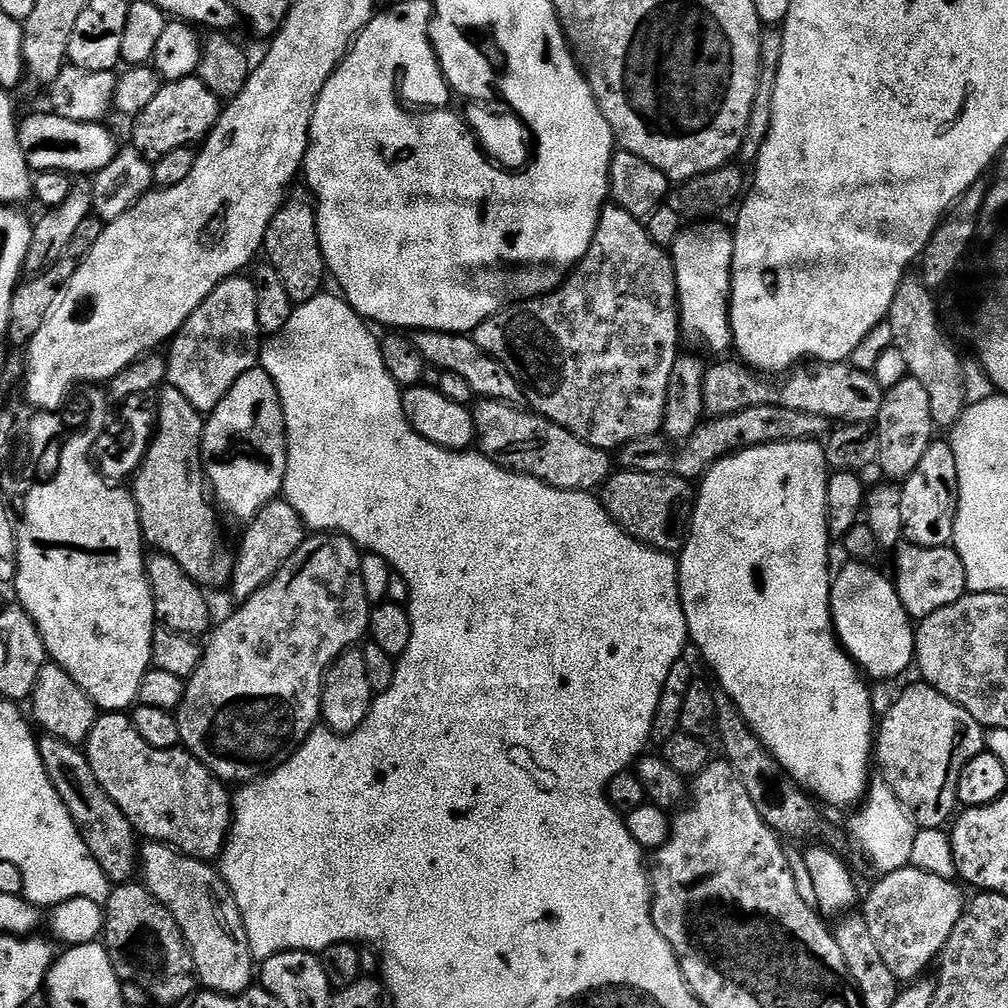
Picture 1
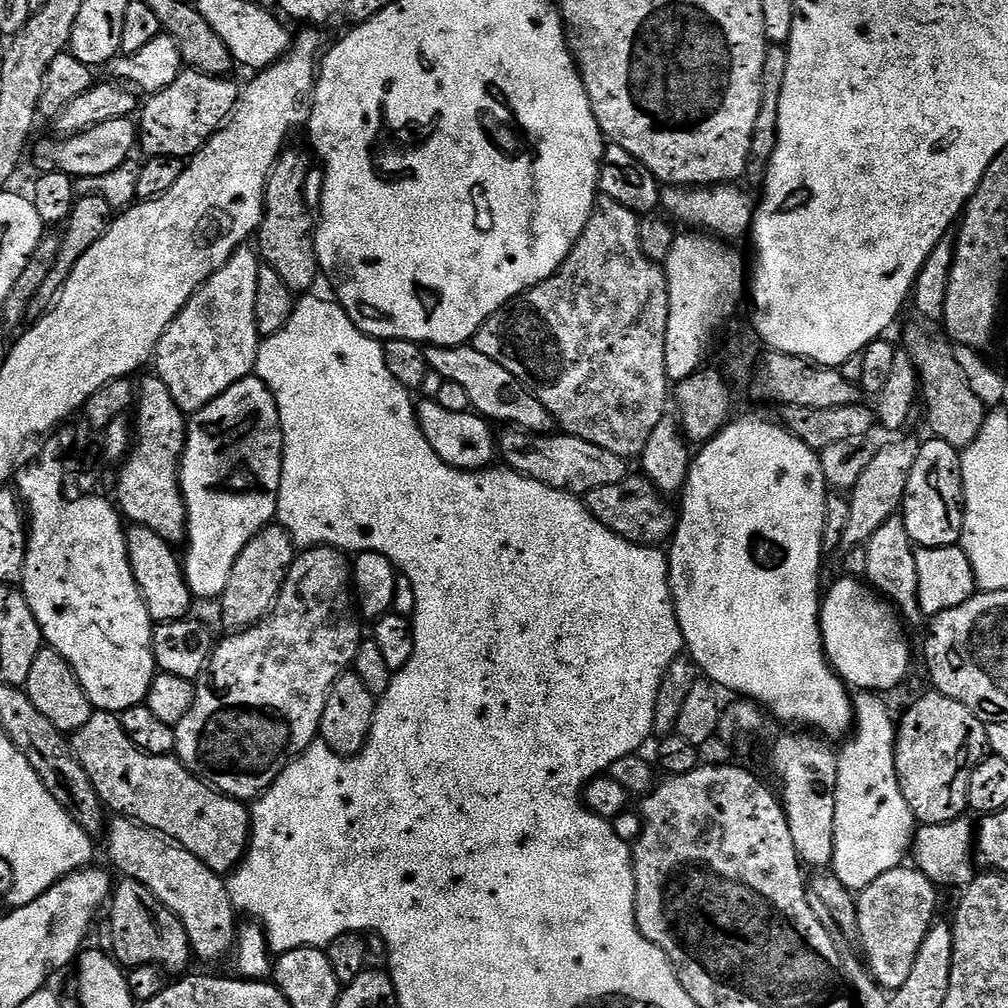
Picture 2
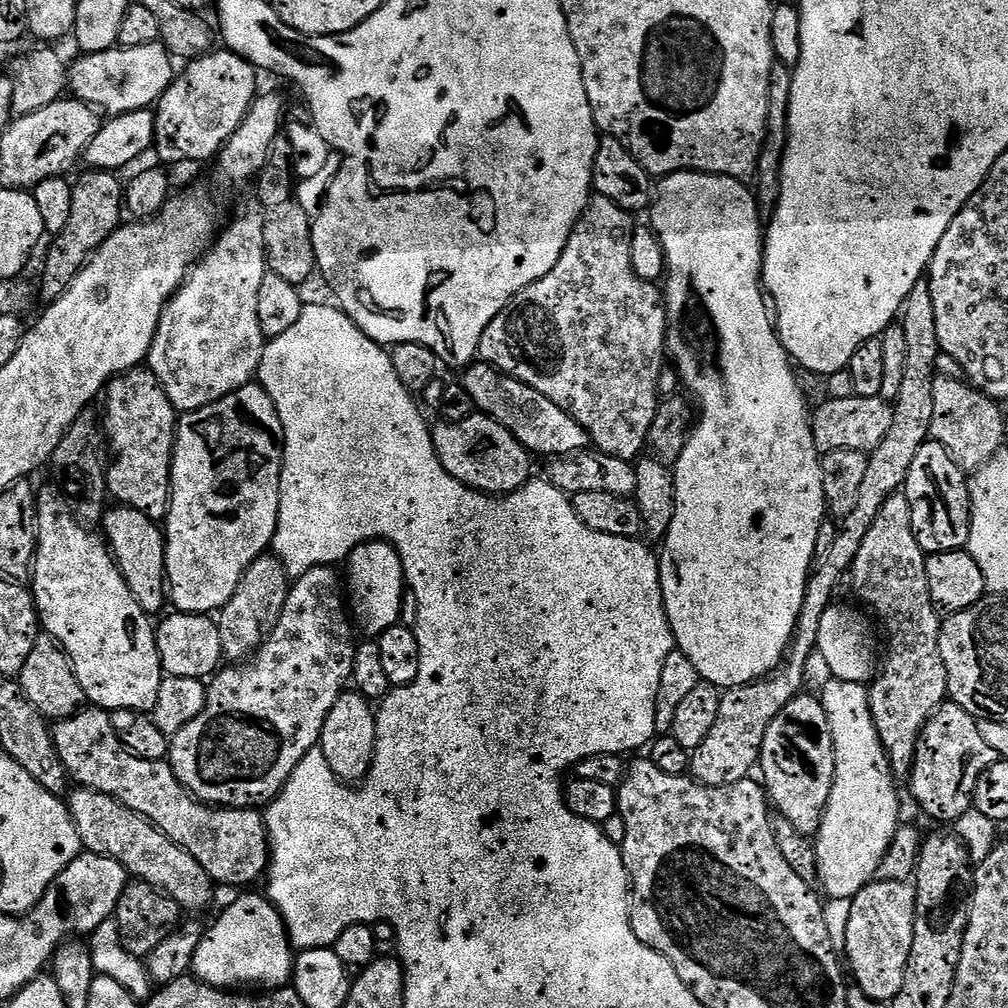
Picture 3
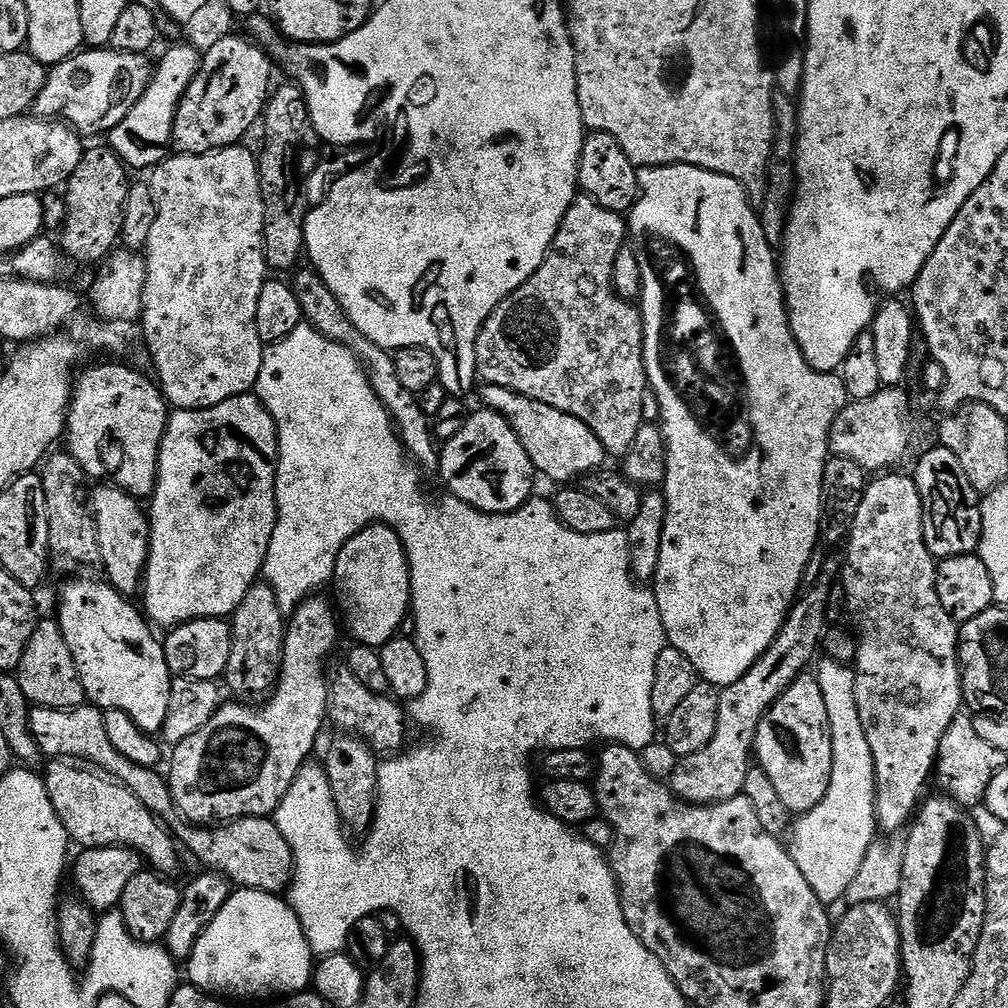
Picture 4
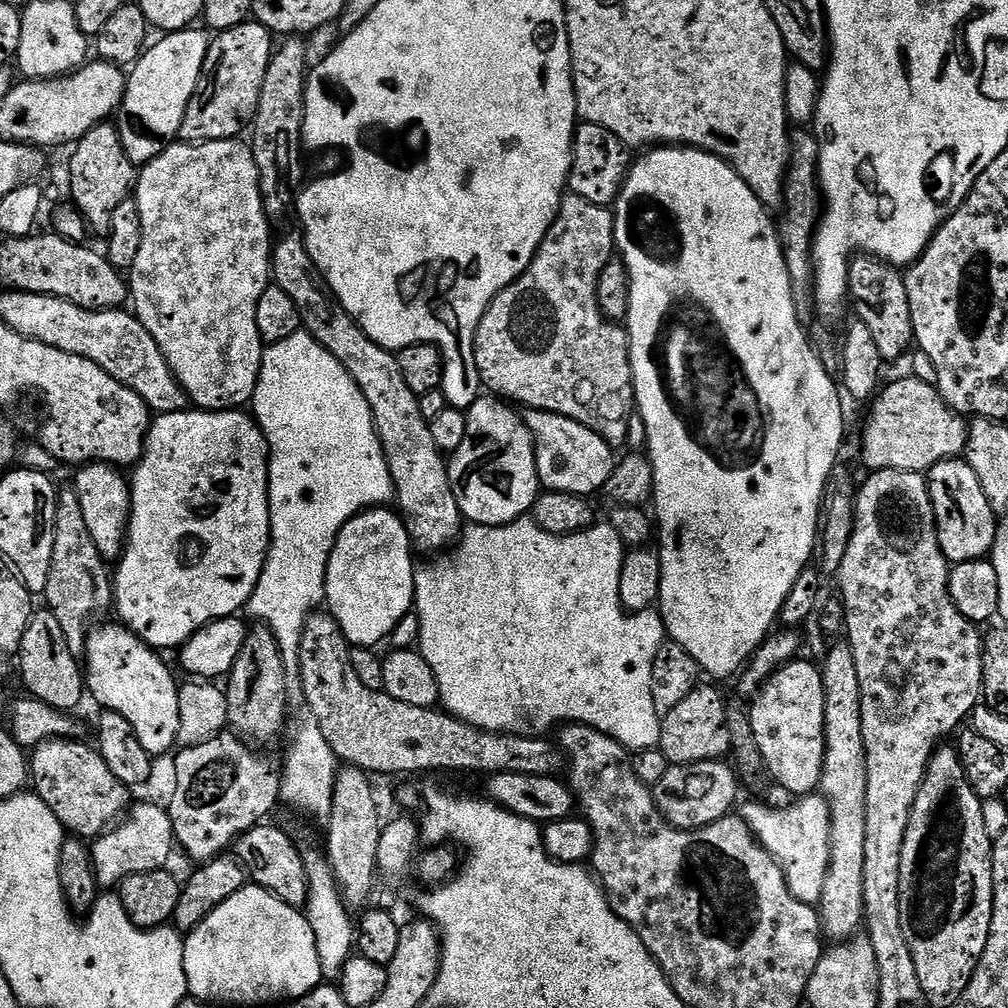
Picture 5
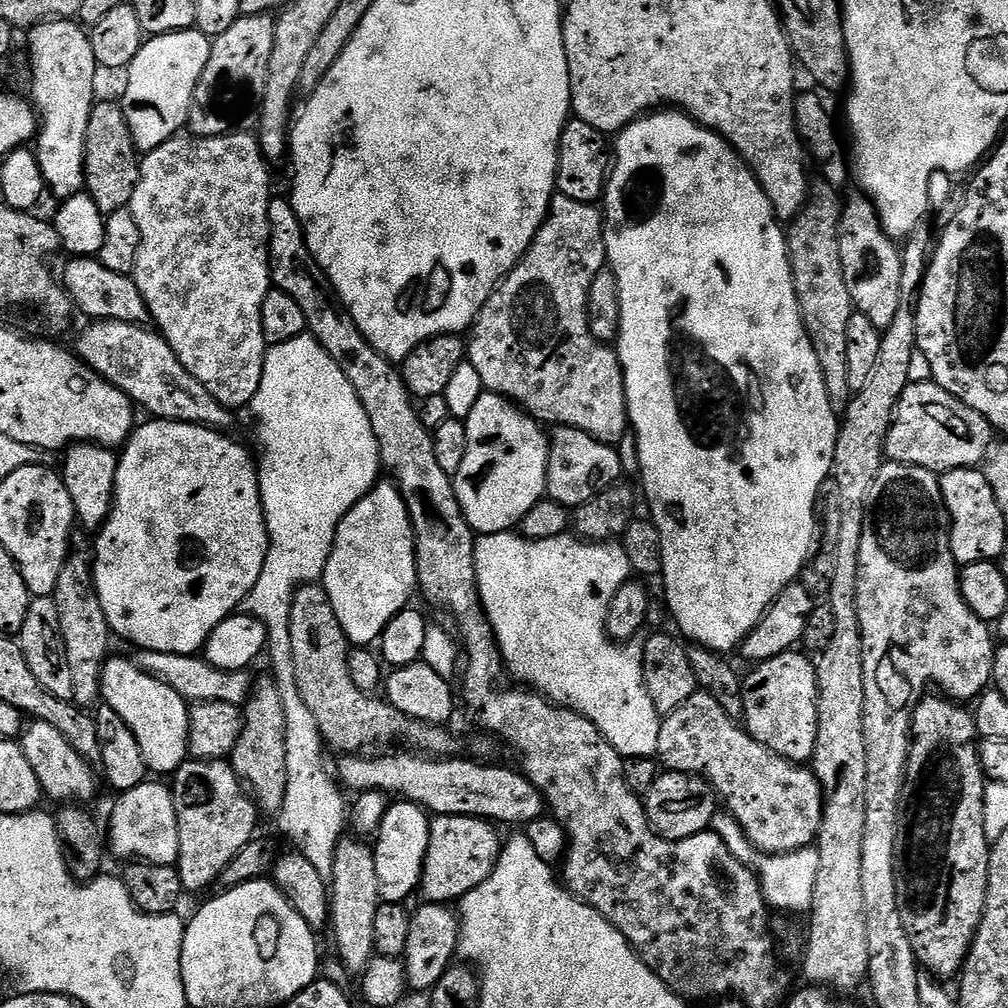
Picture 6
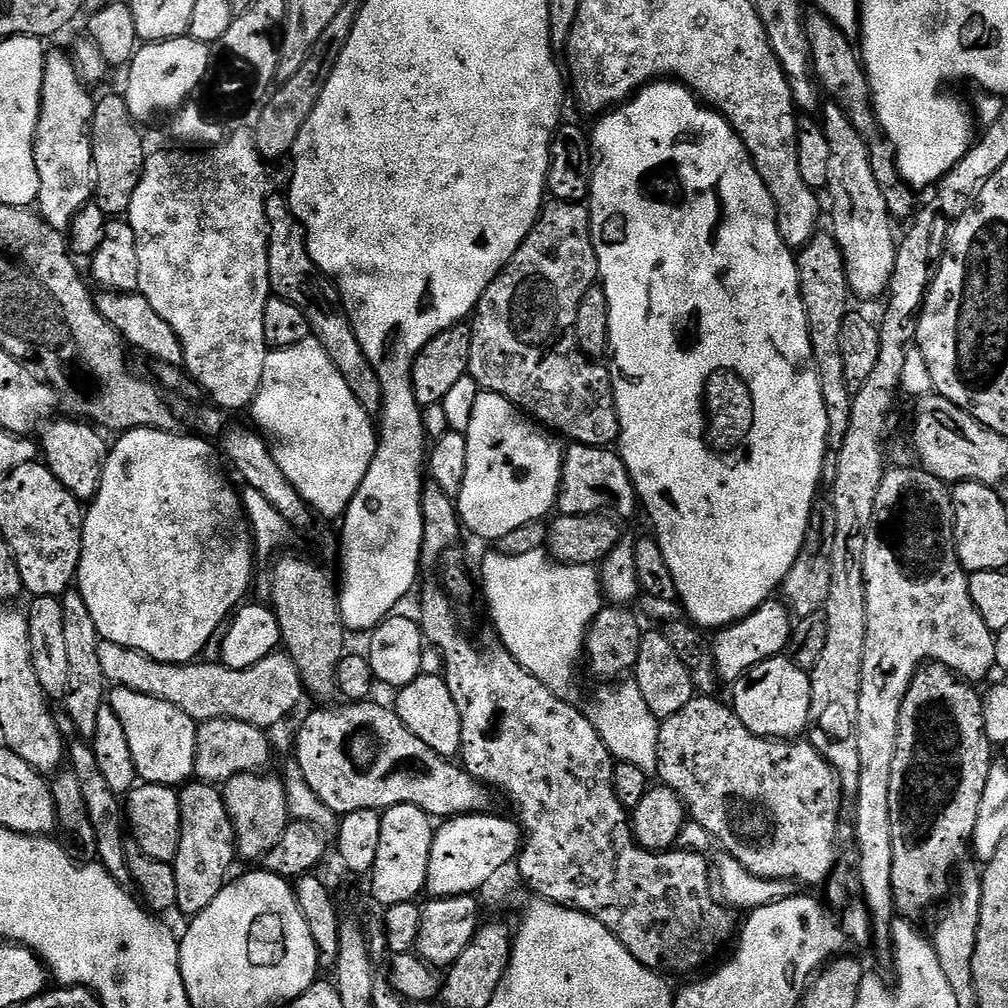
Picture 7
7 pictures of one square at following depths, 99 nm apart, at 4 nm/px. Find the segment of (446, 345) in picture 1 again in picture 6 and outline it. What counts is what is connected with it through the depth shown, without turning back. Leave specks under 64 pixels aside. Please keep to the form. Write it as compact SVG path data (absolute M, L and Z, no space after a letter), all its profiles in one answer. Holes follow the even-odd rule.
M560 426L553 432L556 433L551 433L548 446L547 499L558 502L566 509L575 510L621 479L619 454L613 445L598 442L577 428Z

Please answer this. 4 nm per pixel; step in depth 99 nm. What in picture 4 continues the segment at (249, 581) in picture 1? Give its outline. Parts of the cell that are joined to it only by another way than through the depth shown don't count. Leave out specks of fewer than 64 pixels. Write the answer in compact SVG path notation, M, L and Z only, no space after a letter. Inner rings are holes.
M257 582L238 602L236 611L230 617L232 641L230 642L230 662L226 666L223 679L237 692L237 697L264 698L275 689L280 679L280 659L284 653L284 630L286 614L278 606L274 590L266 582Z

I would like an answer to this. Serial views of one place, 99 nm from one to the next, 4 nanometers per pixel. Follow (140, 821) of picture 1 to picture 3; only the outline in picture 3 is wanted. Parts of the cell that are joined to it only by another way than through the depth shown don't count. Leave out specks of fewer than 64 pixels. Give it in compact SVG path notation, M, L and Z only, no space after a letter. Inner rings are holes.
M86 706L70 718L55 721L51 730L62 766L79 787L106 794L122 802L122 806L145 816L158 831L165 832L174 843L182 846L182 850L190 853L198 866L202 866L202 870L206 870L208 877L217 885L229 884L232 888L240 888L243 884L254 883L259 876L261 879L267 873L270 859L268 828L264 824L263 815L257 809L217 808L211 804L203 804L182 786L182 782L178 782L172 765L167 760L150 762L130 754L130 750L122 746L118 734L114 734L112 717L103 708Z

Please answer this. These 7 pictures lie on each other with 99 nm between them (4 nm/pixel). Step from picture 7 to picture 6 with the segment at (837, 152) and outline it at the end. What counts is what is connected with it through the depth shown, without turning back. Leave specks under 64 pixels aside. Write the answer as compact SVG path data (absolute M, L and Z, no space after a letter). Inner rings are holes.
M856 194L852 201L843 205L840 214L840 245L842 266L846 278L846 290L850 290L852 307L866 314L878 329L886 329L898 314L902 284L901 249L893 237L884 233L884 228L875 211L863 195Z

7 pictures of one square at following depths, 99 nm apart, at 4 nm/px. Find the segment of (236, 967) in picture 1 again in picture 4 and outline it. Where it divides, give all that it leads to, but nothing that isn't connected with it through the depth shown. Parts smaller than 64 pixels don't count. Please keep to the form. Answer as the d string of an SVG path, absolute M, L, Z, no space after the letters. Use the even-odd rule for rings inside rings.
M56 758L51 761L48 772L43 773L44 785L50 794L50 802L66 830L69 841L73 845L80 844L86 848L129 848L131 852L139 852L145 861L148 860L153 869L165 878L175 877L180 868L180 852L173 833L168 832L163 823L124 784L117 784L111 776L83 763L67 758Z

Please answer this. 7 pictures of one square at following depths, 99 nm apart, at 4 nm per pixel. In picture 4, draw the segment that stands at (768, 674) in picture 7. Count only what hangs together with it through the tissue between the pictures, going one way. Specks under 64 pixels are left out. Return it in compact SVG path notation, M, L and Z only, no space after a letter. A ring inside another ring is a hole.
M812 674L802 675L774 701L756 731L755 763L766 772L775 793L792 814L814 810L826 798L826 790L830 790L832 739L826 718L828 699Z

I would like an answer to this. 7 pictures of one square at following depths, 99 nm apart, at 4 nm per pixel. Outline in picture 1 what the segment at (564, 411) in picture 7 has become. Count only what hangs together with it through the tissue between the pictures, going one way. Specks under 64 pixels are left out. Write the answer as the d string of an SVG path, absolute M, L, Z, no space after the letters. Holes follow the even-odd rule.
M608 202L600 212L600 221L596 227L594 238L590 242L590 250L584 255L574 271L558 288L546 292L542 296L533 296L527 300L517 300L514 304L495 312L486 322L476 328L474 339L478 347L487 356L493 356L520 383L520 390L525 401L529 400L531 411L546 417L550 422L570 430L582 442L595 448L619 450L631 440L643 436L655 436L664 427L664 411L666 410L666 390L670 386L670 374L674 370L676 357L681 355L682 333L680 328L679 292L675 282L675 270L669 249L658 246L650 238L647 227L635 220L622 206Z

